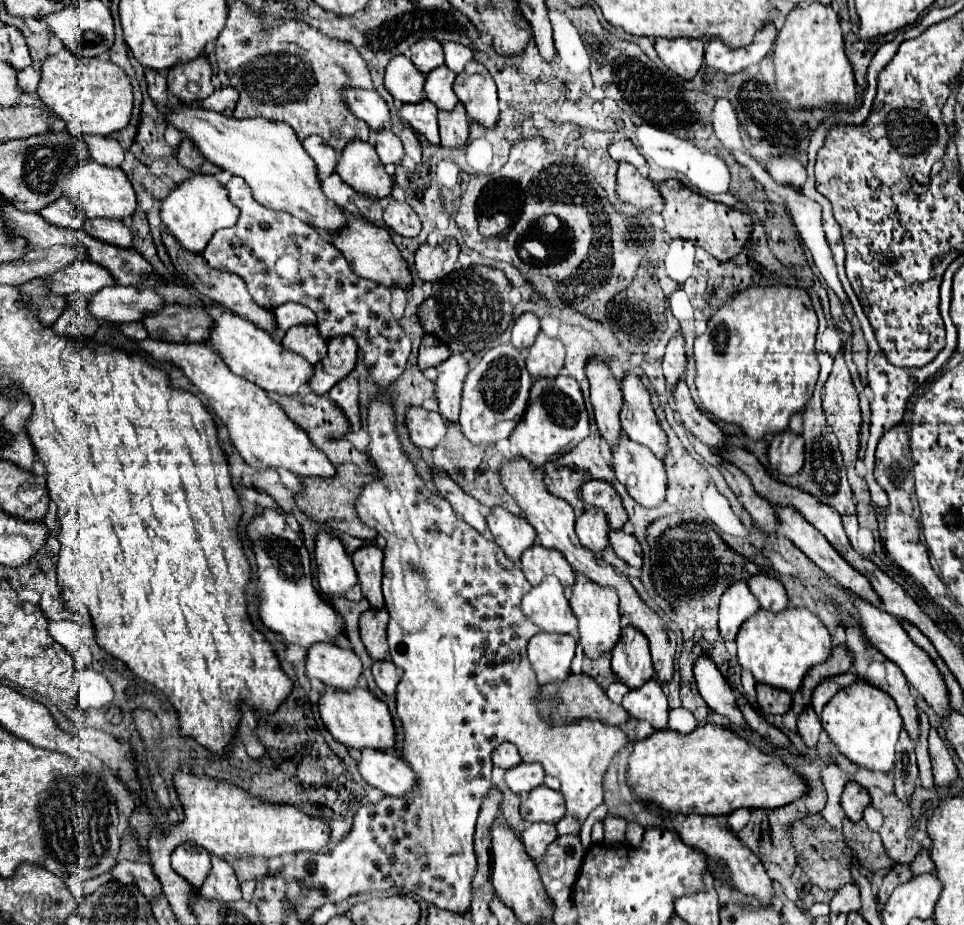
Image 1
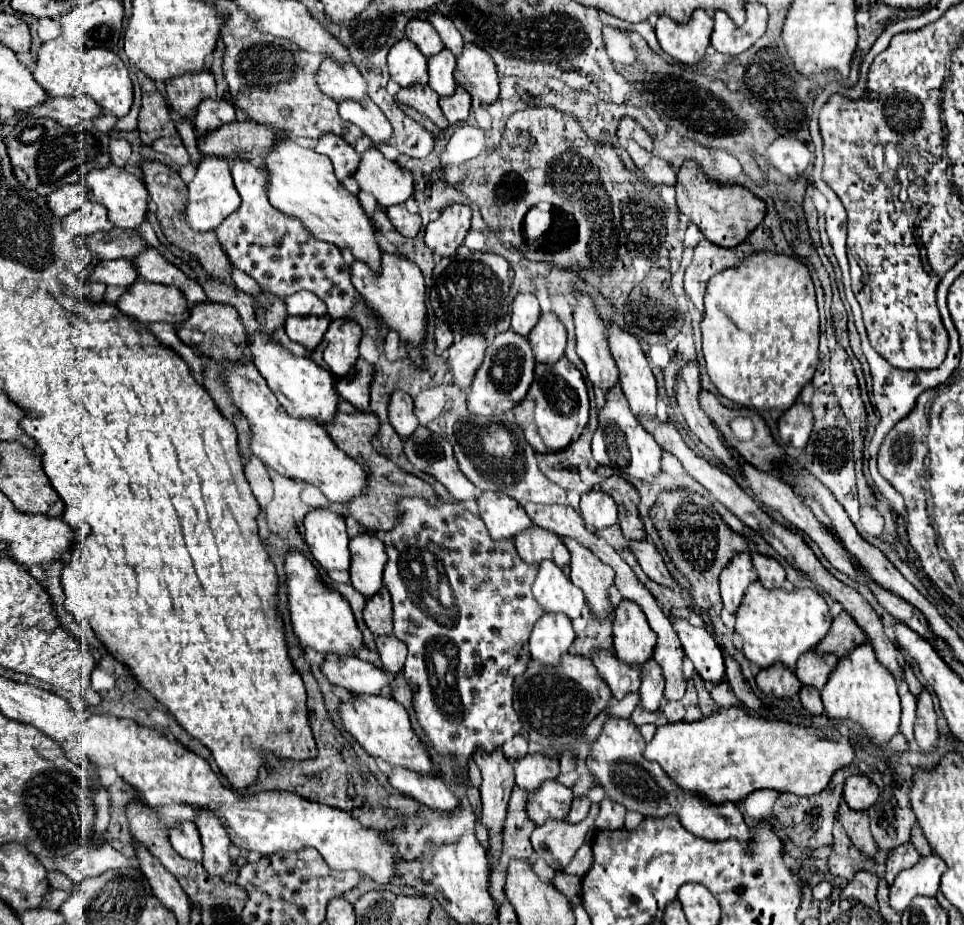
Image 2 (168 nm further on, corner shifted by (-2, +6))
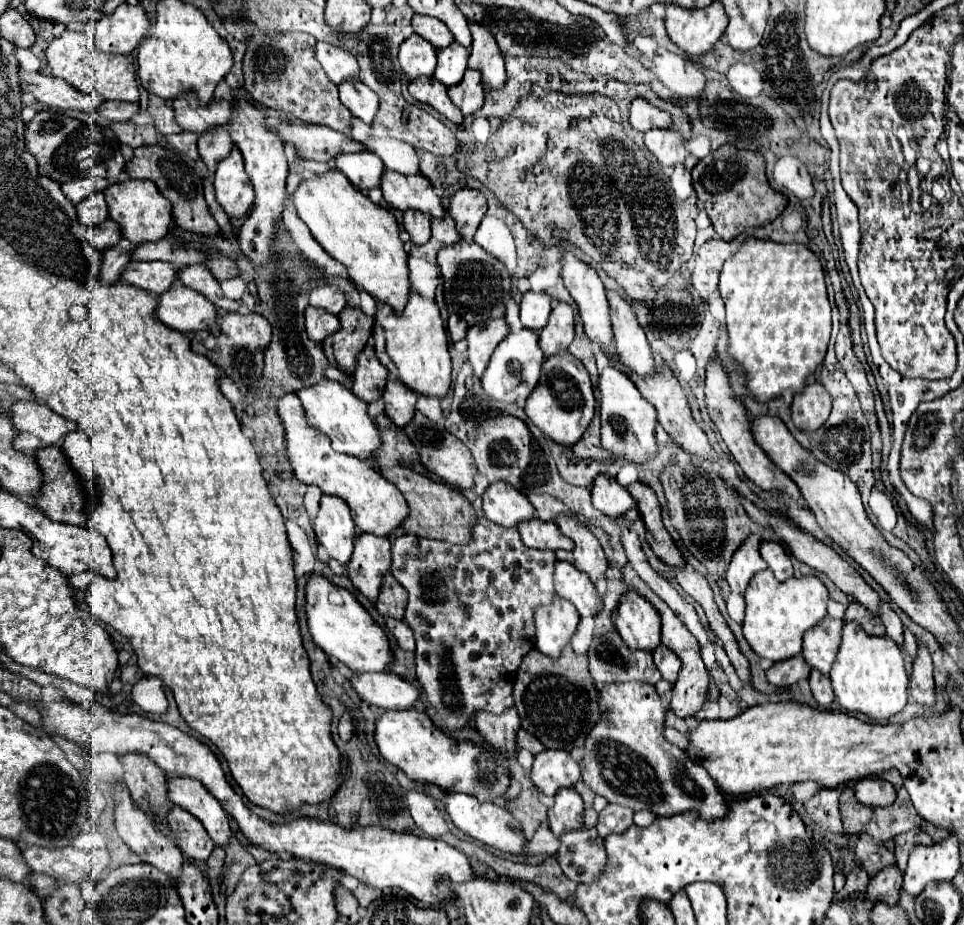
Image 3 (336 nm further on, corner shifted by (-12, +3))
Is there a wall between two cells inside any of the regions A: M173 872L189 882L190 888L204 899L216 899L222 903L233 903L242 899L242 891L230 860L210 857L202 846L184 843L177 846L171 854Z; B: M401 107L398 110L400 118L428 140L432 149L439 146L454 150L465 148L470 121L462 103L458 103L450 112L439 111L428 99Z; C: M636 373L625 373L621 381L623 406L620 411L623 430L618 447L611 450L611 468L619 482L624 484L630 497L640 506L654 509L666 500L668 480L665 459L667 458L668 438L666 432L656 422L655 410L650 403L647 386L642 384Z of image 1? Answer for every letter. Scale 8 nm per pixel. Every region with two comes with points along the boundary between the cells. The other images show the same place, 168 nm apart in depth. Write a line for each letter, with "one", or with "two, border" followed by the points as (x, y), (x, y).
A: two, border (211, 857), (209, 873), (197, 890)
B: two, border (439, 111), (437, 113), (437, 122), (440, 145)
C: two, border (623, 433), (637, 443), (645, 445), (664, 461)

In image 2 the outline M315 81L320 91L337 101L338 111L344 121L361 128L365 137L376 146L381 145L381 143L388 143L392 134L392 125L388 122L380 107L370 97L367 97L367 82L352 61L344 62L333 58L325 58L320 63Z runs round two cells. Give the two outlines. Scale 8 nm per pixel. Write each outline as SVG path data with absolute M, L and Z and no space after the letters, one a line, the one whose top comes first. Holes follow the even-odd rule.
M325 58L320 63L315 81L319 90L335 101L345 98L361 101L363 97L367 97L367 82L352 61Z
M370 97L361 101L345 98L337 101L338 111L344 121L362 129L363 134L376 146L388 143L392 134L392 125Z

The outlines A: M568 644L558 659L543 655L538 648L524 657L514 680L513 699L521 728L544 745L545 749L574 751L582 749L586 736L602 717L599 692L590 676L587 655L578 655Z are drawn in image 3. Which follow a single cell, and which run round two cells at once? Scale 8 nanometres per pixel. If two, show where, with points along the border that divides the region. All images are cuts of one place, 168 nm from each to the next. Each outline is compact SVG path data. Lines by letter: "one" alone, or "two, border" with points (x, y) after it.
A: one

